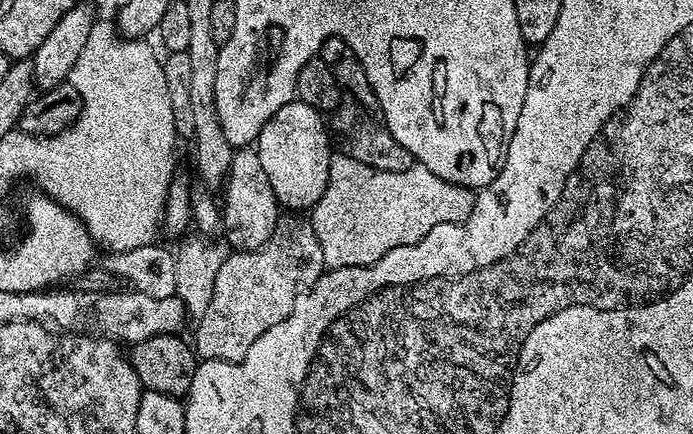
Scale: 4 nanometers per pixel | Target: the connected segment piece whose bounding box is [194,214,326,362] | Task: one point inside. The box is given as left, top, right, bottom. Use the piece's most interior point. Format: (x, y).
(254, 290)

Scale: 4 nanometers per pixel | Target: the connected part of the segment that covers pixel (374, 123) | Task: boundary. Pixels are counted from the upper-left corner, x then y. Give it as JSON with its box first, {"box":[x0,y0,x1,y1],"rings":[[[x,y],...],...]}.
{"box":[330,55,414,172],"rings":[[[346,55],[334,66],[336,81],[340,87],[340,101],[330,116],[330,136],[341,153],[379,172],[401,172],[411,168],[414,161],[411,154],[390,134],[382,106],[366,79],[366,70],[352,55]]]}

